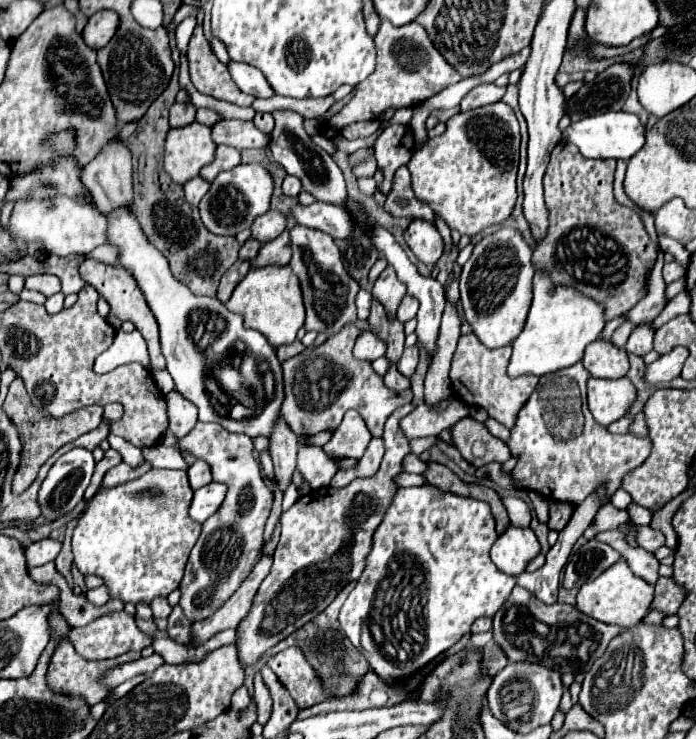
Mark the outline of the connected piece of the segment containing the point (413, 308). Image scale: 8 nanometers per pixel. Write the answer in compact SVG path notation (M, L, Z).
M407 293L407 295L403 297L399 309L397 309L397 317L405 323L405 321L409 321L409 319L413 319L413 317L417 315L417 307L419 307L419 305L417 305L417 299Z

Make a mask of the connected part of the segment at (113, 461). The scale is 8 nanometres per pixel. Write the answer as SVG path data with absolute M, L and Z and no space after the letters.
M109 449L109 451L105 451L105 457L95 465L95 473L93 473L93 479L91 479L91 483L89 483L89 487L87 487L87 491L85 491L85 501L89 501L91 497L93 497L93 493L95 493L95 489L99 489L99 485L101 485L101 481L103 481L103 475L111 469L111 467L115 467L115 465L119 465L123 459L121 459L121 455L119 453L115 453L115 449Z

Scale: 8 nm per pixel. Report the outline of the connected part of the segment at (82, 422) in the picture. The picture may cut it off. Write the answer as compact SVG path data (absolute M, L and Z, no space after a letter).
M17 377L11 387L9 387L9 393L7 393L7 399L5 399L5 411L9 415L9 419L13 419L13 423L17 425L19 429L19 435L21 435L21 443L23 443L23 455L21 455L21 465L19 465L19 471L15 473L15 479L13 479L13 491L15 493L23 493L37 477L41 465L65 443L69 441L75 441L77 437L89 433L91 429L95 429L99 423L101 423L101 417L103 417L103 407L99 405L89 405L89 407L83 407L83 409L77 409L77 411L71 411L69 415L61 417L61 419L55 419L51 417L47 411L41 411L37 409L27 391L25 391L25 385L23 381Z

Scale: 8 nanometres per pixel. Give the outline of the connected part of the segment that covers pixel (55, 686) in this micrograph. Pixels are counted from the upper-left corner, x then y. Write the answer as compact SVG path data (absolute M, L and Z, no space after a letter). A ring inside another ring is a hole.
M63 641L63 643L57 647L57 651L55 651L53 659L51 659L47 681L49 681L49 685L51 685L51 689L53 689L55 693L83 695L89 705L95 705L95 703L103 701L103 699L107 699L107 697L111 695L111 691L113 691L111 687L107 687L107 685L103 683L105 673L107 673L109 669L117 667L117 665L123 665L123 663L129 663L129 661L137 661L139 657L141 657L141 653L129 651L129 653L125 653L125 655L119 655L119 657L107 659L107 661L87 661L85 657L81 657L81 655L75 653L75 649L71 647L71 643Z

